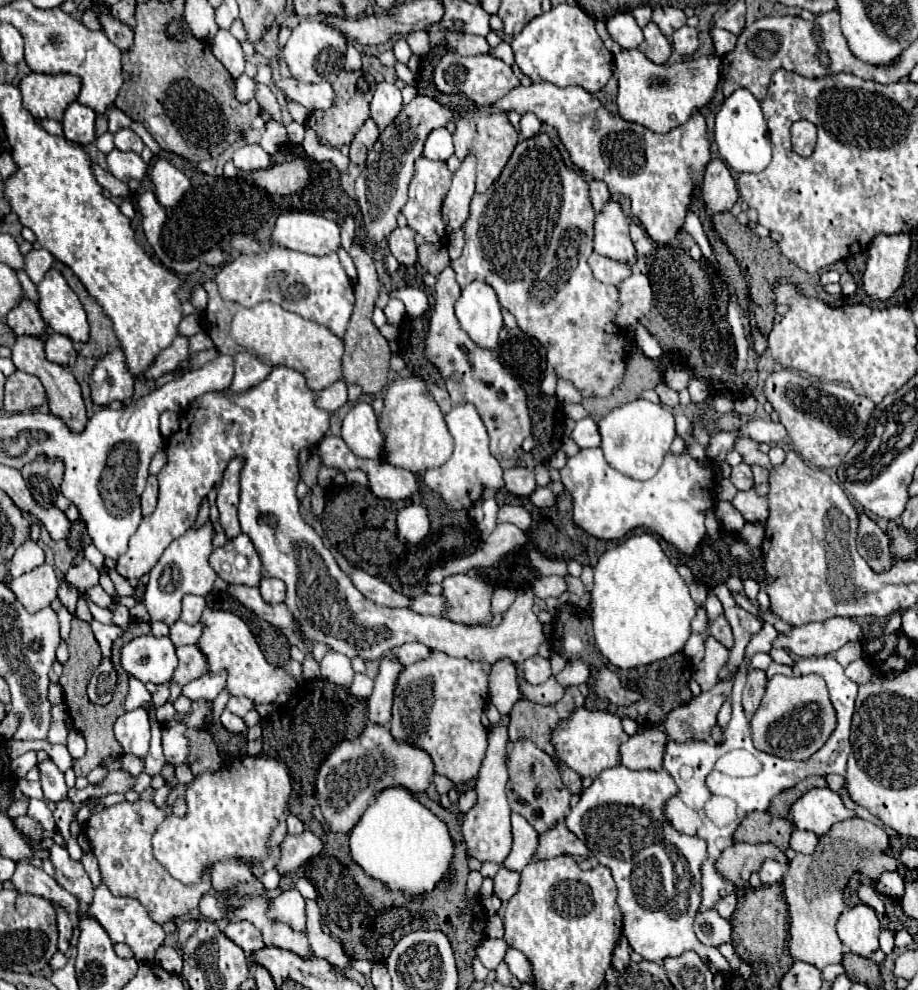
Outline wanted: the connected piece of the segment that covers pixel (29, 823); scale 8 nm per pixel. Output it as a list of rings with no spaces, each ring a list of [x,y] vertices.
[[[18,816],[14,818],[14,824],[18,826],[18,830],[26,836],[26,838],[32,838],[32,840],[40,840],[42,838],[42,828],[28,816]]]

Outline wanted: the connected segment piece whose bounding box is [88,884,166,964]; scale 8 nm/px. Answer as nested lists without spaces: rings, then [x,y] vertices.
[[[104,884],[94,888],[94,900],[88,906],[88,916],[96,918],[114,942],[124,942],[132,948],[138,964],[152,964],[156,950],[162,946],[166,932],[146,912],[146,908],[134,898],[118,898]]]

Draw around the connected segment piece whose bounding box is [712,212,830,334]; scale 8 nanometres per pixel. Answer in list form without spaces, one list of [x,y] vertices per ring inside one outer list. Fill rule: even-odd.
[[[724,212],[724,214],[718,214],[718,222],[716,222],[716,216],[712,218],[714,222],[714,232],[720,236],[720,240],[728,246],[730,254],[736,258],[738,266],[742,268],[742,276],[744,280],[748,282],[748,288],[750,288],[750,304],[754,308],[754,316],[756,316],[756,322],[760,326],[760,330],[764,334],[768,334],[772,330],[772,320],[774,320],[774,294],[772,294],[772,284],[778,276],[792,276],[794,284],[798,286],[798,290],[802,290],[802,294],[806,296],[814,296],[814,298],[820,298],[824,302],[830,302],[830,294],[826,294],[818,282],[818,274],[808,274],[804,272],[802,268],[794,266],[794,262],[790,262],[778,248],[778,244],[772,240],[772,238],[760,238],[758,234],[754,234],[748,226],[742,226],[738,224],[738,220]]]

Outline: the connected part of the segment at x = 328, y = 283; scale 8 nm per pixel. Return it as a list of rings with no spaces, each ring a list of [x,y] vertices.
[[[274,246],[274,250],[270,250],[270,254],[262,254],[262,258],[238,256],[230,260],[216,272],[214,282],[218,284],[218,292],[224,300],[238,302],[246,308],[270,300],[288,312],[328,326],[340,338],[346,332],[354,308],[352,282],[346,276],[336,252],[326,256],[312,256]]]

